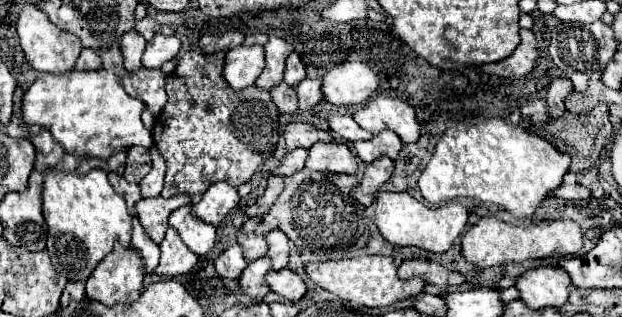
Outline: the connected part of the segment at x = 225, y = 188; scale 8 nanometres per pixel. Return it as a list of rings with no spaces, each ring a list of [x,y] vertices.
[[[219,181],[203,193],[197,205],[193,205],[193,215],[217,227],[227,217],[227,213],[237,205],[239,205],[237,189],[231,187],[227,181]]]

